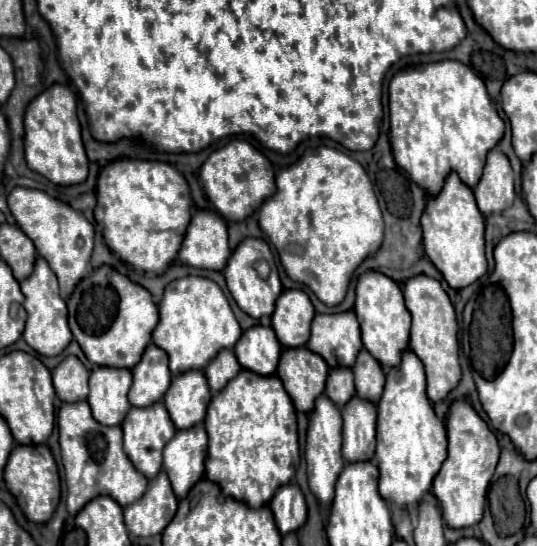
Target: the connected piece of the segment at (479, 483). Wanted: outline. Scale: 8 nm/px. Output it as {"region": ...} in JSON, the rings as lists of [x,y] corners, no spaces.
{"region":[[[454,401],[446,419],[448,433],[448,457],[434,479],[434,495],[440,503],[444,519],[450,527],[472,527],[482,519],[486,505],[486,491],[494,475],[500,447],[494,433],[488,429],[484,419],[474,411],[468,401]]]}

